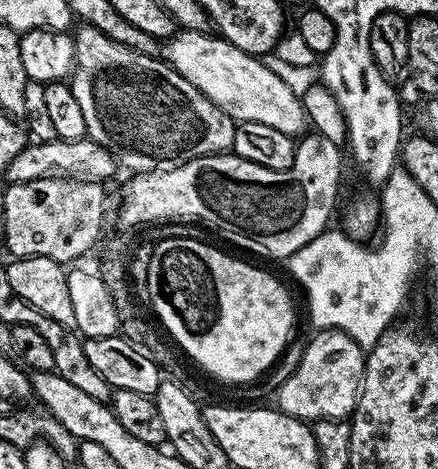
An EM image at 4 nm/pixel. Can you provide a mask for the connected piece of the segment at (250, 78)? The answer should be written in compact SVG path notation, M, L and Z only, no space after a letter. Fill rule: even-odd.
M181 30L179 34L177 39L167 40L169 41L167 62L173 71L177 71L182 78L190 81L190 85L194 85L194 89L198 89L201 95L205 95L214 105L218 105L218 109L225 111L237 124L270 125L270 129L278 129L278 133L286 133L293 137L305 134L306 116L301 96L292 94L284 85L284 81L266 67L263 58L238 49L212 33Z

